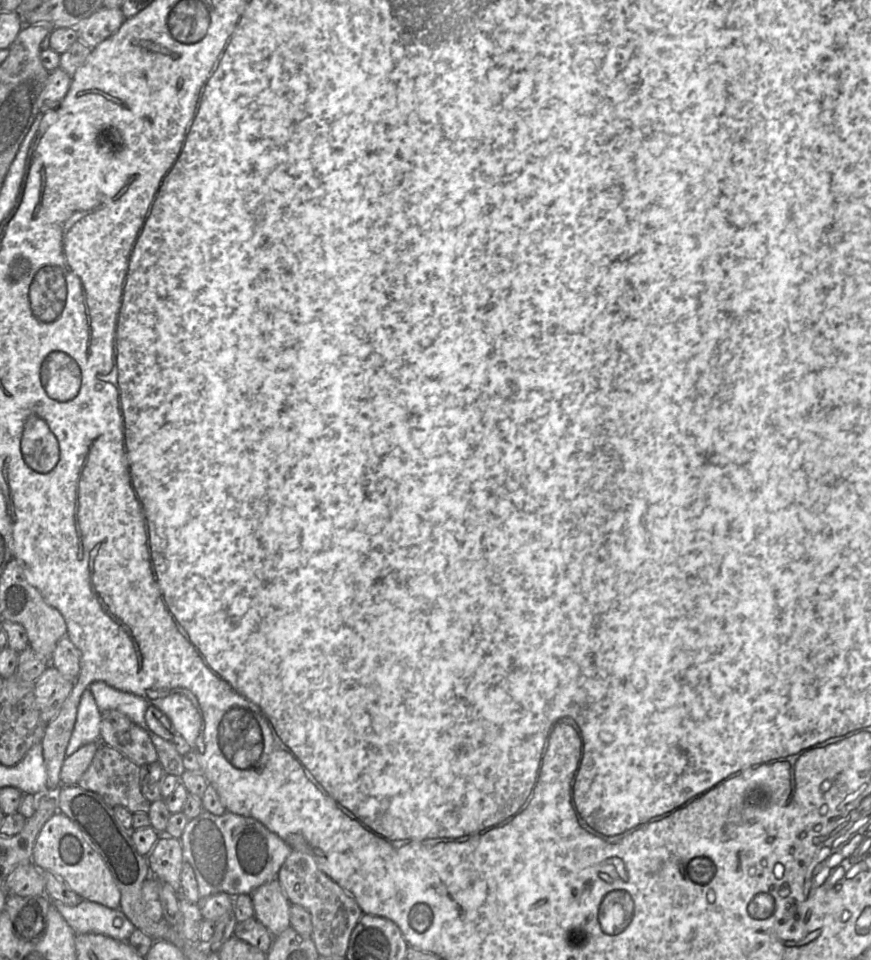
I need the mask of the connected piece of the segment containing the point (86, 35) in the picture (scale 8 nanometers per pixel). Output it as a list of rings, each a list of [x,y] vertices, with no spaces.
[[[101,7],[87,19],[75,26],[79,39],[90,48],[114,34],[125,21],[120,8]]]

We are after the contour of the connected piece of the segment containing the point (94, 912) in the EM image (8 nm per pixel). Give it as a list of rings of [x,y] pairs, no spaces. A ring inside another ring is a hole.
[[[82,900],[76,906],[53,903],[76,935],[101,934],[126,942],[136,929],[119,909],[110,909],[99,903]]]

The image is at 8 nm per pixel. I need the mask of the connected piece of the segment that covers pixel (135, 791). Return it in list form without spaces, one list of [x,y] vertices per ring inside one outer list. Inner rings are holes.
[[[99,746],[77,785],[100,795],[111,807],[122,806],[133,814],[137,812],[148,814],[149,812],[151,803],[141,792],[140,766],[110,746]]]

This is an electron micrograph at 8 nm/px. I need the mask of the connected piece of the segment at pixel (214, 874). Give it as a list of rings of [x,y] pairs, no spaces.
[[[202,811],[187,823],[179,840],[184,862],[189,863],[195,873],[201,901],[218,893],[226,893],[231,897],[251,895],[259,886],[276,879],[282,864],[292,852],[292,848],[281,837],[259,821],[230,812],[217,816]]]

